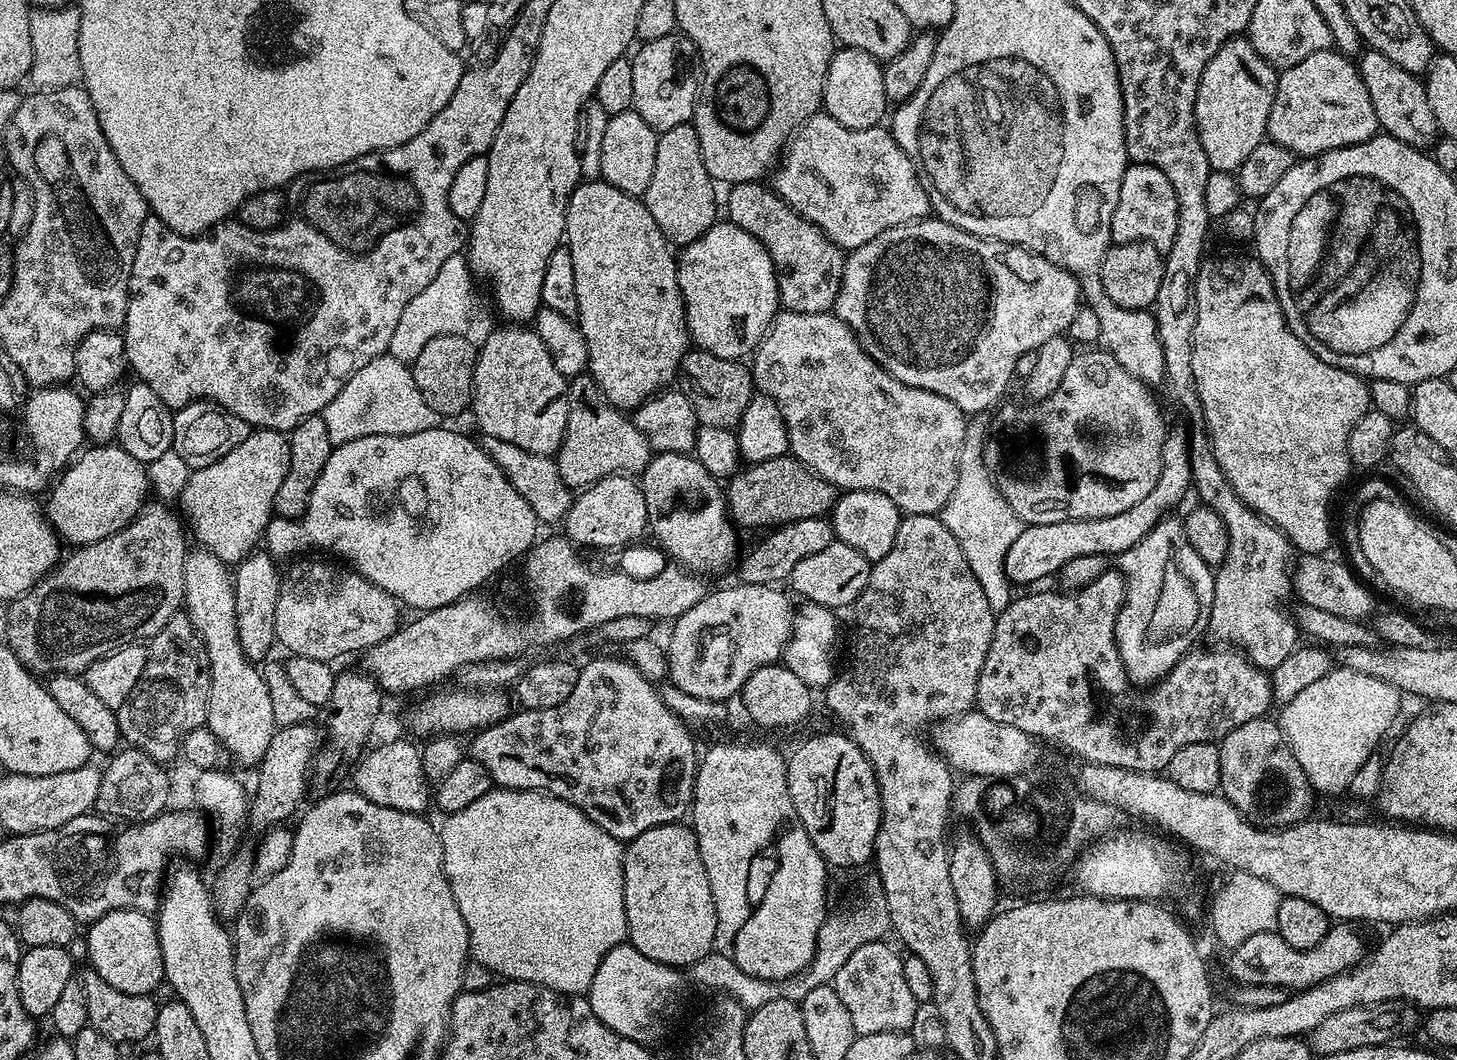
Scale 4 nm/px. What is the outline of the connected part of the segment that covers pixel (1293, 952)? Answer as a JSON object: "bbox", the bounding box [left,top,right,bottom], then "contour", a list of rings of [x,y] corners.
{"bbox":[1228,922,1365,990],"contour":[[[1348,922],[1333,923],[1322,942],[1306,950],[1290,946],[1275,930],[1254,934],[1254,938],[1246,938],[1242,946],[1231,949],[1228,972],[1240,986],[1265,984],[1289,990],[1312,988],[1315,984],[1321,984],[1323,980],[1347,972],[1349,968],[1365,959],[1364,940],[1352,928],[1355,927]]]}

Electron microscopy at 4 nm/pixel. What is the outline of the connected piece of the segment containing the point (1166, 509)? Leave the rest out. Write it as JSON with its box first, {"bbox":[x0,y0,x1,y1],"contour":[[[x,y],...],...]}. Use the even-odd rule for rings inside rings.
{"bbox":[1004,427,1192,586],"contour":[[[1187,427],[1176,428],[1167,433],[1162,446],[1162,470],[1158,482],[1154,486],[1154,490],[1150,490],[1150,494],[1146,494],[1146,498],[1142,498],[1142,502],[1138,502],[1134,506],[1130,506],[1130,510],[1122,510],[1122,514],[1114,514],[1106,518],[1086,518],[1085,520],[1067,520],[1066,522],[1046,522],[1045,524],[1029,524],[1021,527],[1018,538],[1014,538],[1014,543],[1010,546],[1010,550],[1006,550],[1006,558],[1004,559],[1004,573],[1008,575],[1009,581],[1013,585],[1016,584],[1032,584],[1028,586],[1036,586],[1039,580],[1044,580],[1047,576],[1055,577],[1061,568],[1064,568],[1071,560],[1079,560],[1081,558],[1119,558],[1126,550],[1130,550],[1130,546],[1138,546],[1138,542],[1142,538],[1146,538],[1146,534],[1150,534],[1150,530],[1159,520],[1163,520],[1165,516],[1173,511],[1172,507],[1183,498],[1192,488],[1192,471],[1190,470],[1190,432]]]}

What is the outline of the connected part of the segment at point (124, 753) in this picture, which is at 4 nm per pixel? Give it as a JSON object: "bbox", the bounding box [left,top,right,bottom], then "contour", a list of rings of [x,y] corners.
{"bbox":[95,746,169,822],"contour":[[[124,746],[111,757],[108,765],[103,765],[100,778],[100,789],[96,799],[95,811],[101,816],[116,822],[139,822],[153,820],[169,807],[168,804],[168,768],[160,764],[150,754],[135,746]]]}

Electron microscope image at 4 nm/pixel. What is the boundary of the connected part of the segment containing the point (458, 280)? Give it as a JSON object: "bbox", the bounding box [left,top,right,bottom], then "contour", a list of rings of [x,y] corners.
{"bbox":[387,255,474,365],"contour":[[[463,255],[446,258],[438,274],[434,274],[434,279],[411,302],[406,302],[402,318],[398,318],[398,326],[390,337],[387,355],[411,365],[412,360],[418,358],[420,351],[432,339],[442,334],[468,336],[472,328],[472,283],[474,280],[470,275],[468,261]]]}

